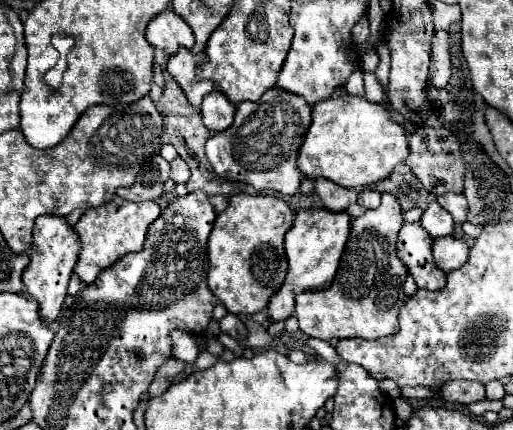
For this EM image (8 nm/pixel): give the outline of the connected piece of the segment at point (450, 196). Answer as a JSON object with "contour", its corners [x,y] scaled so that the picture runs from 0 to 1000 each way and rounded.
{"contour":[[[873,447],[873,451],[862,451],[862,456],[850,456],[850,470],[854,470],[865,488],[873,488],[873,493],[885,502],[885,512],[889,512],[889,521],[893,521],[893,526],[908,516],[912,474],[908,474],[904,451]]]}

